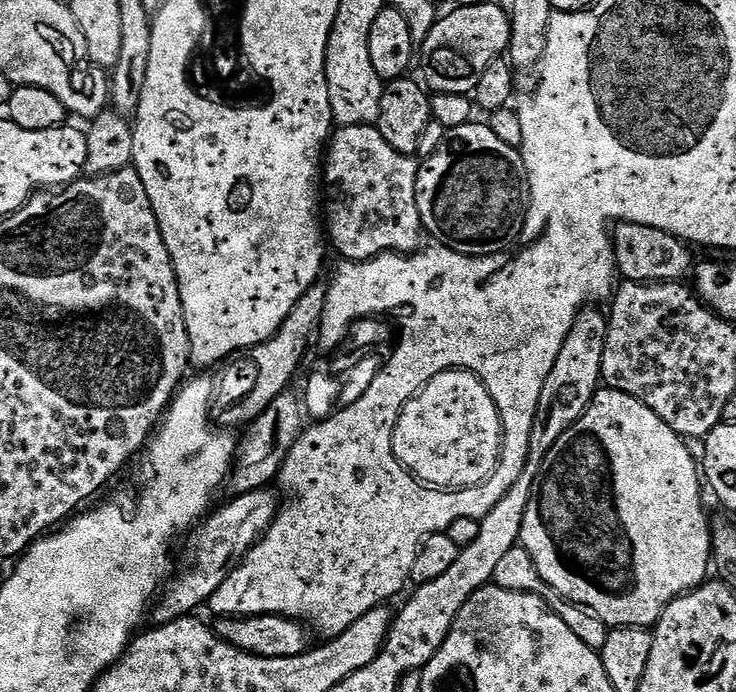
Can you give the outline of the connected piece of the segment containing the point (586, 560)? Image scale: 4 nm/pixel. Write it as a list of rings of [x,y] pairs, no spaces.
[[[607,386],[601,387],[594,394],[592,405],[582,414],[582,418],[546,454],[540,476],[536,480],[536,487],[532,489],[532,497],[526,506],[526,518],[522,522],[519,543],[534,558],[534,566],[538,566],[538,574],[558,590],[558,594],[565,596],[570,602],[581,604],[589,612],[600,616],[612,628],[646,628],[651,629],[660,621],[666,606],[679,596],[685,596],[709,579],[712,563],[712,525],[710,516],[704,513],[704,500],[700,497],[702,488],[702,472],[698,467],[698,460],[692,457],[685,441],[650,406],[638,402],[625,392],[619,392]]]

